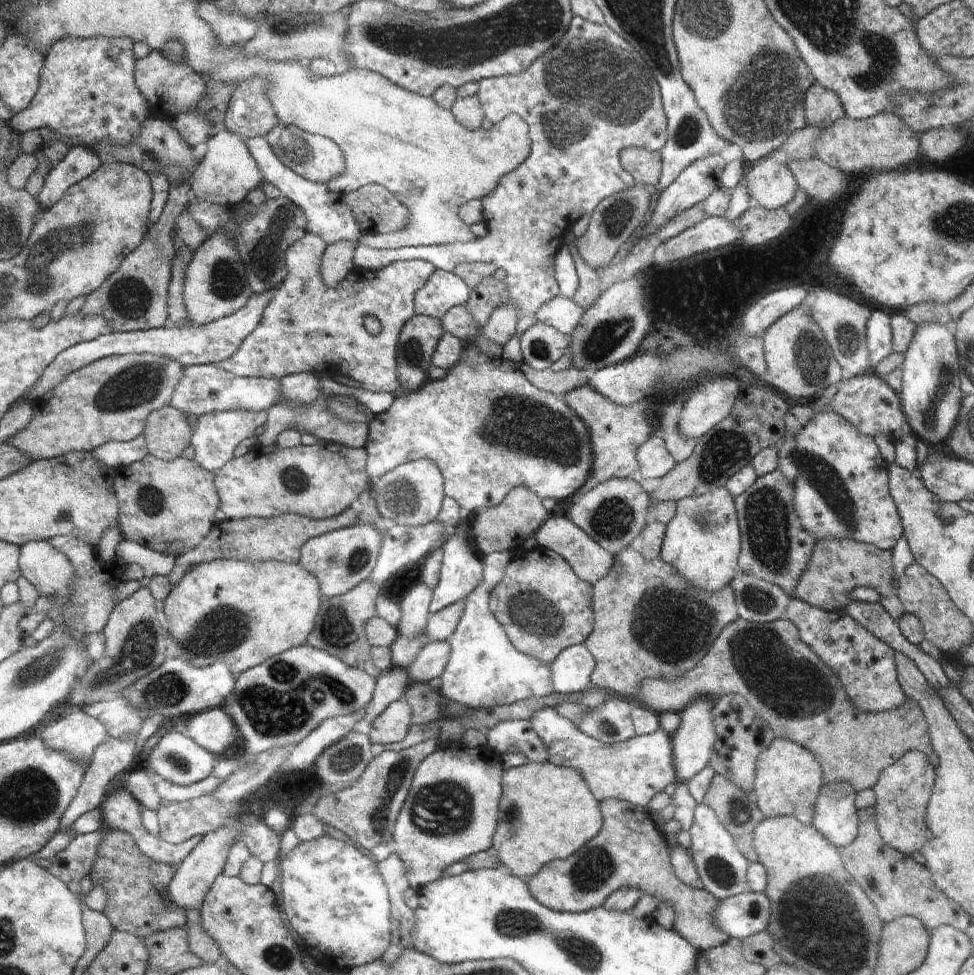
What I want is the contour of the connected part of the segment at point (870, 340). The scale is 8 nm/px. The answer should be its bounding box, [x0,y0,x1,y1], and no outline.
[866,311,893,370]

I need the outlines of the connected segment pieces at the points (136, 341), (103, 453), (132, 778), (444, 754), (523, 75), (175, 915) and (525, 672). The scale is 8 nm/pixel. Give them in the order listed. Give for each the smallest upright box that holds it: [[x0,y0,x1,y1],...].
[[21,288,276,403],[92,434,149,471],[108,766,162,813],[391,745,503,890],[353,16,668,336],[90,832,187,941],[435,551,554,710]]

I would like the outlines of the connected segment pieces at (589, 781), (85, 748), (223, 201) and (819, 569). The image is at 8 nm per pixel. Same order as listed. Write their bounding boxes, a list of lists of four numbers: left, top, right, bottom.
[[529,707,677,808],[37,708,109,761],[190,130,265,205],[795,539,904,621]]

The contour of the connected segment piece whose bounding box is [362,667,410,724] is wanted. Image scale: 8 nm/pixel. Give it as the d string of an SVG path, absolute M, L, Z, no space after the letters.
M394 667L377 678L376 690L372 700L364 710L362 721L372 724L377 716L391 703L397 699L404 699L405 692L410 686L410 678L402 668Z

